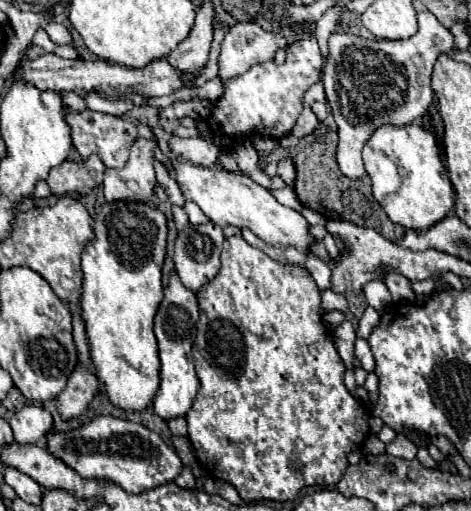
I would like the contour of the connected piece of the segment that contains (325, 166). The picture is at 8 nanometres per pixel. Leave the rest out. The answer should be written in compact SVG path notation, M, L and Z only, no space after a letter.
M326 133L322 139L314 139L312 143L308 143L306 147L302 147L294 157L294 167L296 167L296 185L294 191L298 195L298 201L320 213L326 219L344 219L344 221L352 221L360 227L372 227L374 231L380 231L386 239L392 241L400 241L402 237L398 237L394 223L390 223L390 219L386 217L384 209L380 207L380 203L376 203L372 189L370 189L370 177L362 177L362 179L348 179L340 173L338 163L336 163L336 143L338 143L338 135L336 133Z

